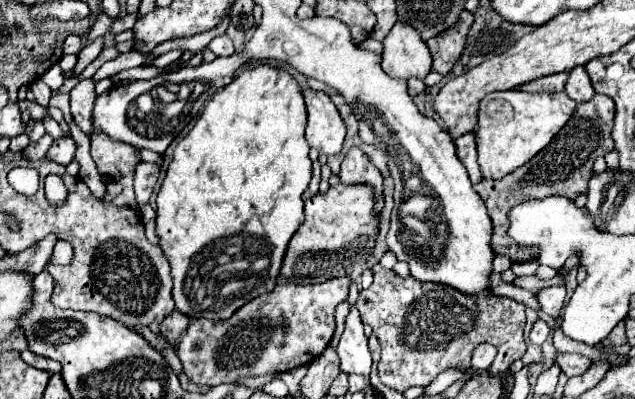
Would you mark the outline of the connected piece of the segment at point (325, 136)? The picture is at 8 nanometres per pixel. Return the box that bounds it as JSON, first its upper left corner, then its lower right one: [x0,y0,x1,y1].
[304,87,346,155]

